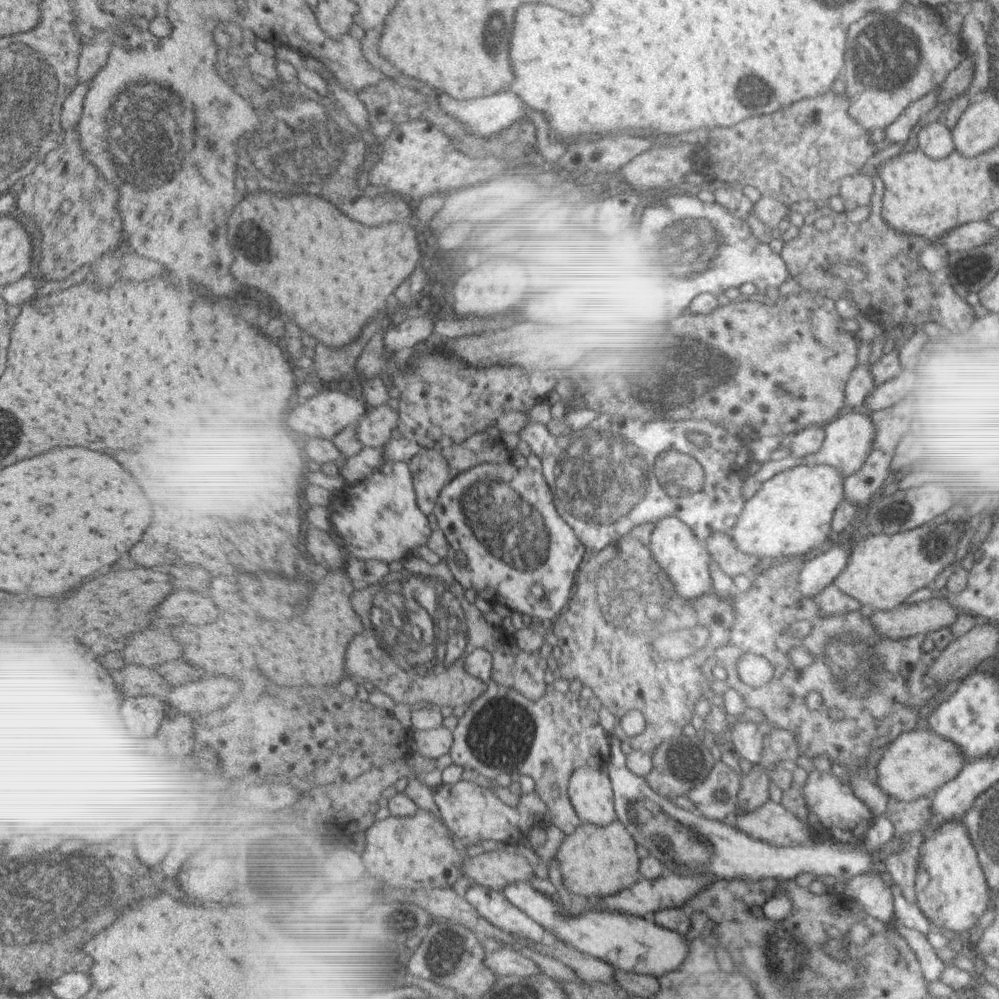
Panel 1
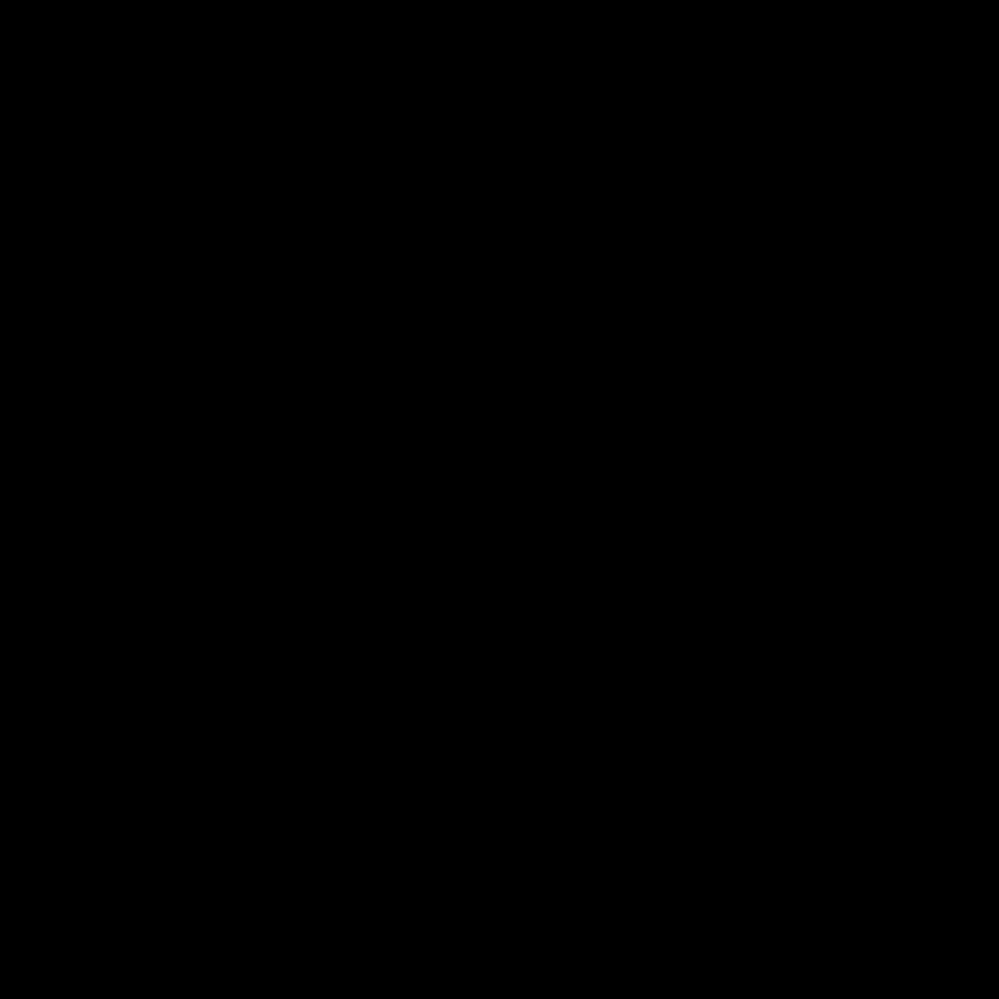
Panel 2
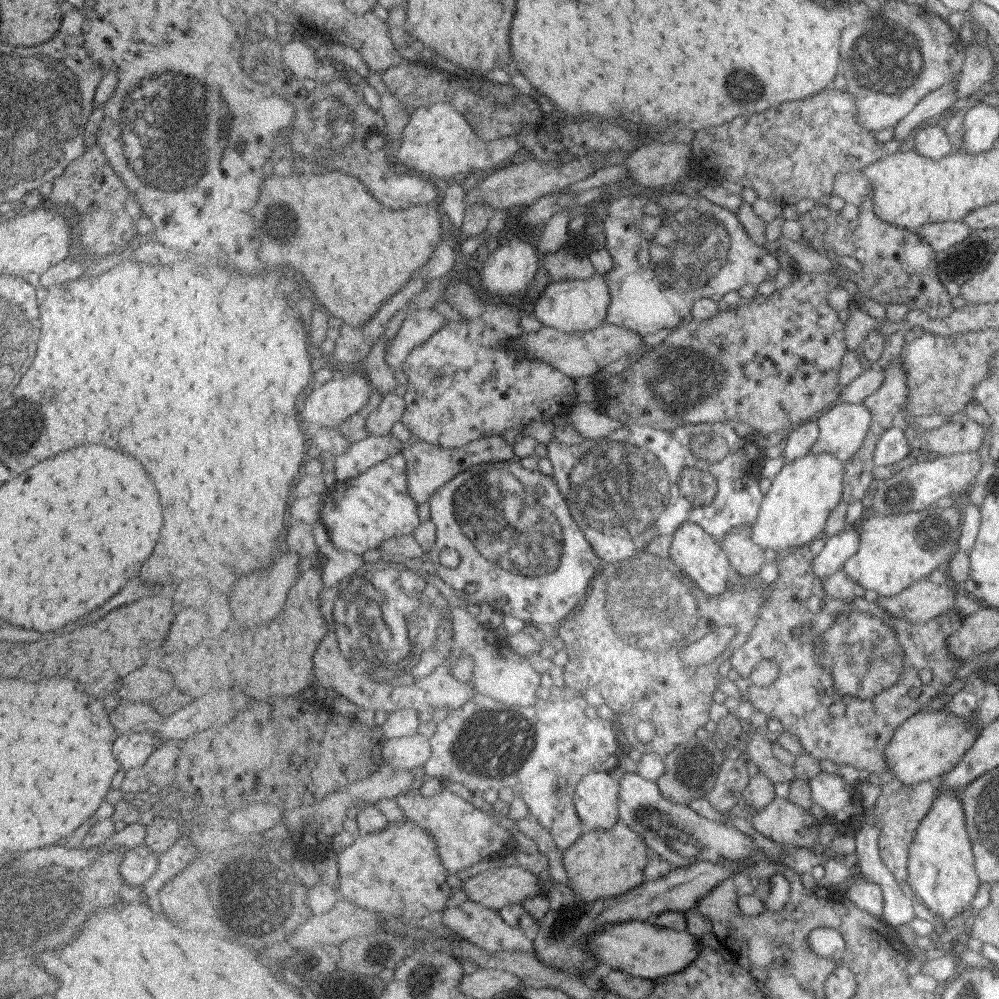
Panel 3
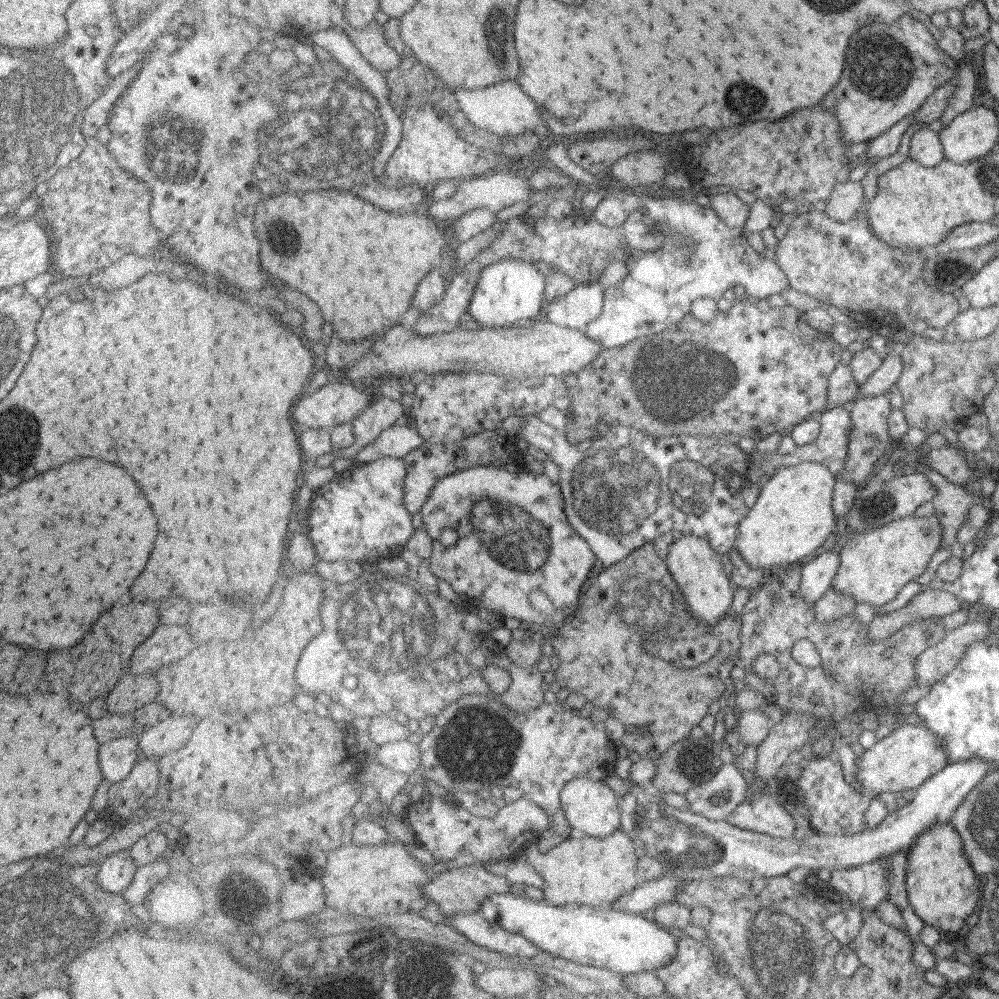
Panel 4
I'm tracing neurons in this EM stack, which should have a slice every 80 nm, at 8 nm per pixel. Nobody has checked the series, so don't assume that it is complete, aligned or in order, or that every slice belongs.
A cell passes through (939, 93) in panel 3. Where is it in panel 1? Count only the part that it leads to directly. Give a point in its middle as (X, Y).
(899, 131)

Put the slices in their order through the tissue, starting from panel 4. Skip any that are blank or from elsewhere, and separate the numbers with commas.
4, 1, 3

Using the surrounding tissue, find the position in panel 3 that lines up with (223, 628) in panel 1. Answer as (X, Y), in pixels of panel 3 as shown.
(201, 654)

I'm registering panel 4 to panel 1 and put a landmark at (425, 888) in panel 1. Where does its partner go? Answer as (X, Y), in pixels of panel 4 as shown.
(400, 915)

